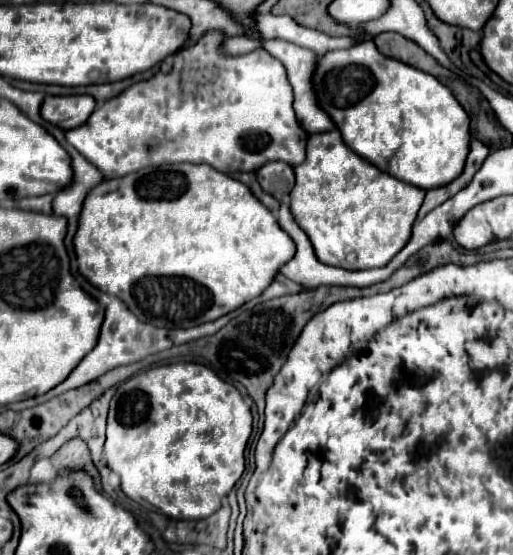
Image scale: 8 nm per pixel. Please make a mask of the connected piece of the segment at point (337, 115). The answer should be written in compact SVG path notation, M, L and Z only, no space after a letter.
M371 38L362 40L346 50L334 50L318 58L318 66L312 74L318 106L330 114L332 122L342 134L342 140L358 156L378 166L382 172L400 178L406 184L430 190L446 186L464 170L470 142L470 118L450 90L434 76L416 70L400 60L384 56Z

